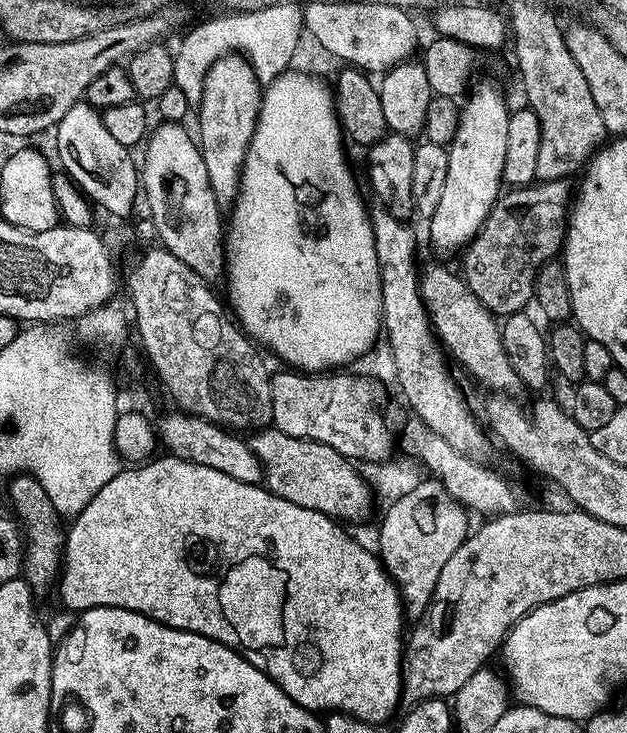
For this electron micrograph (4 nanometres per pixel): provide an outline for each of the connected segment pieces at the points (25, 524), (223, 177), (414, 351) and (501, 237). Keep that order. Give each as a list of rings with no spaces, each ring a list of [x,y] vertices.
[[[17,474],[7,481],[8,496],[12,499],[15,519],[26,533],[22,579],[32,587],[33,593],[40,594],[57,583],[64,558],[65,529],[60,529],[62,517],[50,502],[42,482],[27,474]]]
[[[240,54],[224,56],[220,60],[217,60],[212,71],[208,72],[206,78],[204,79],[204,94],[198,101],[198,108],[200,108],[200,136],[198,132],[198,143],[202,158],[206,162],[206,174],[210,174],[210,186],[212,187],[213,194],[216,196],[216,203],[219,204],[221,209],[224,210],[231,209],[236,197],[240,194],[241,177],[245,167],[245,161],[248,158],[249,148],[252,145],[252,136],[256,132],[256,126],[260,118],[260,109],[262,107],[262,90],[260,92],[260,89],[262,89],[262,84],[257,80],[252,65],[243,55]]]
[[[377,206],[376,209],[373,207],[370,215],[372,217],[372,229],[376,238],[376,253],[380,262],[380,284],[383,285],[382,304],[384,306],[384,315],[382,317],[382,328],[386,336],[388,332],[386,348],[393,352],[398,369],[396,384],[400,388],[401,394],[404,395],[405,402],[412,407],[411,415],[415,419],[420,420],[430,430],[434,430],[434,434],[438,434],[446,442],[450,442],[450,446],[454,446],[454,450],[458,450],[463,456],[480,458],[480,455],[488,448],[490,436],[485,425],[479,420],[480,425],[472,417],[472,412],[468,409],[468,404],[464,401],[459,386],[452,381],[452,372],[448,369],[447,362],[444,361],[445,353],[443,351],[440,353],[436,349],[436,346],[438,347],[438,337],[432,327],[432,321],[428,319],[428,311],[420,293],[420,273],[422,268],[419,263],[416,265],[416,236],[404,225],[407,223],[401,217],[396,216],[383,206]]]
[[[546,180],[524,187],[505,191],[483,224],[480,232],[469,243],[464,255],[462,275],[472,293],[487,306],[493,315],[506,318],[523,311],[535,297],[536,273],[540,267],[555,259],[563,249],[567,236],[567,221],[570,216],[570,196],[568,200],[568,180]]]

